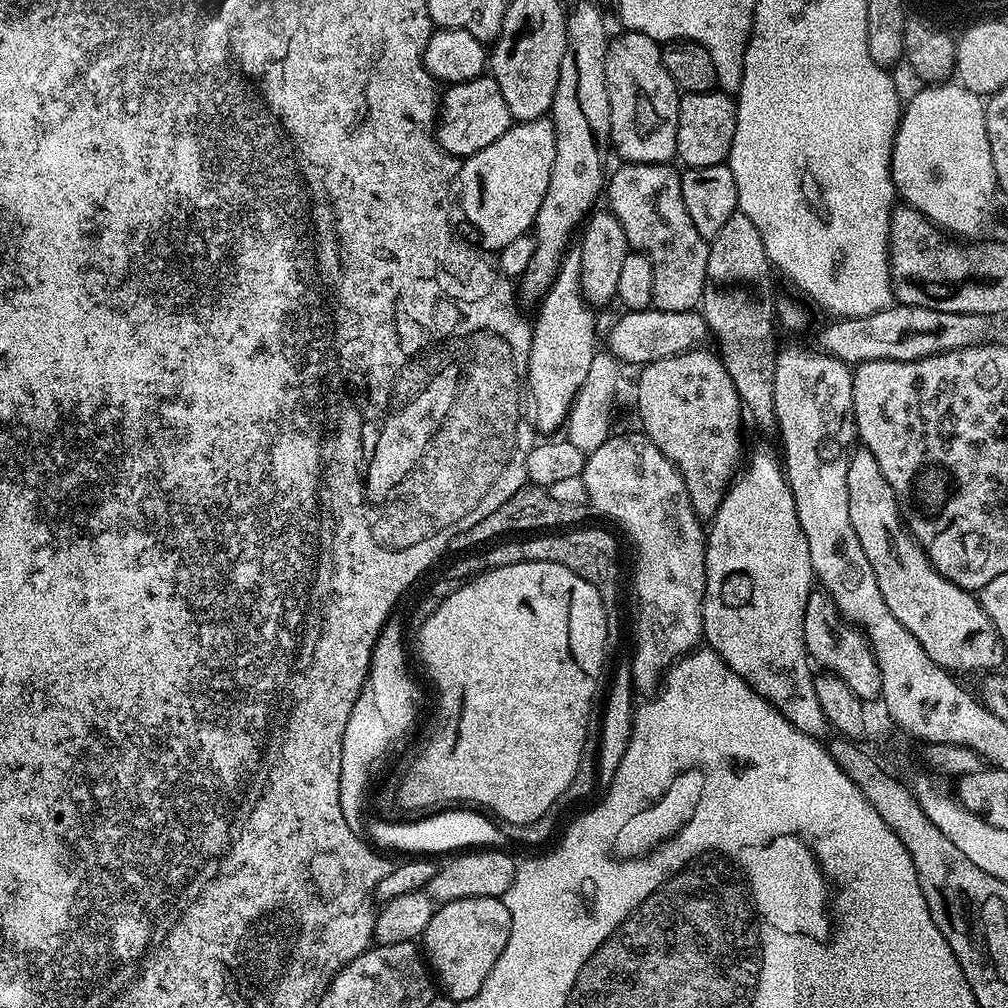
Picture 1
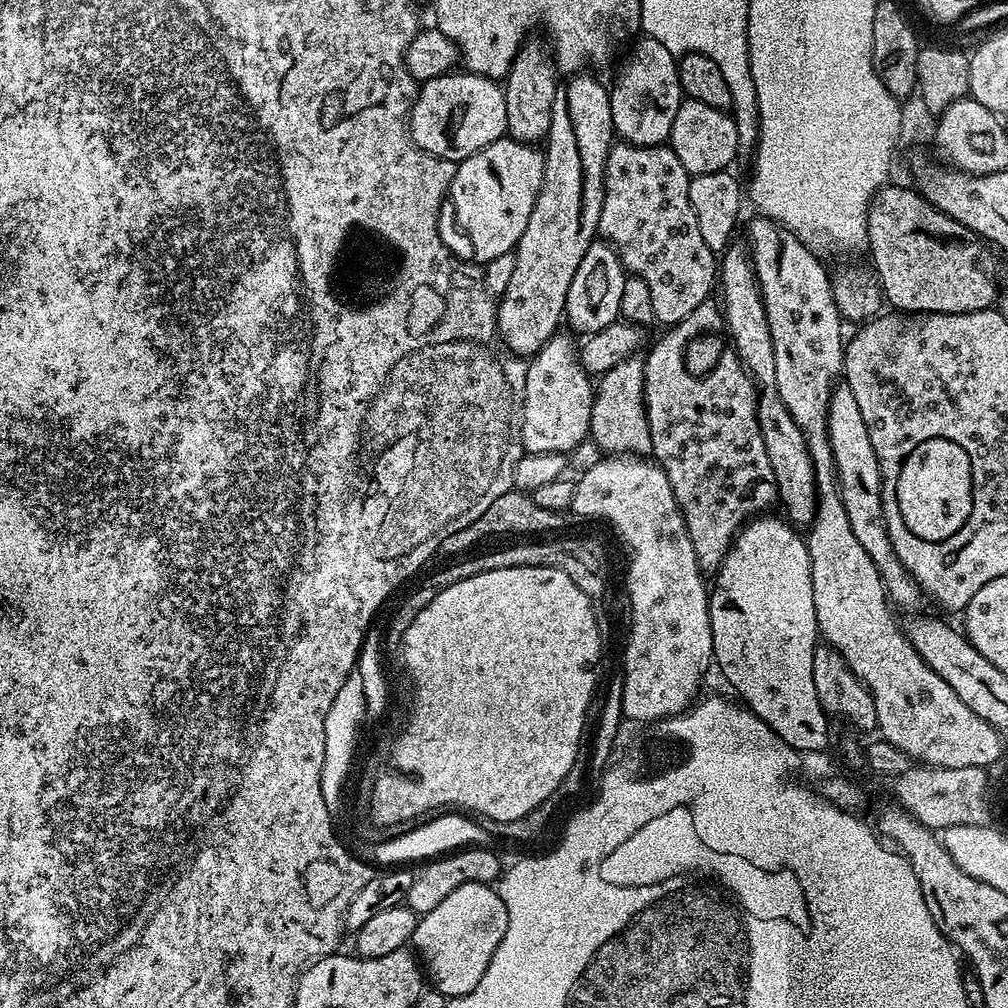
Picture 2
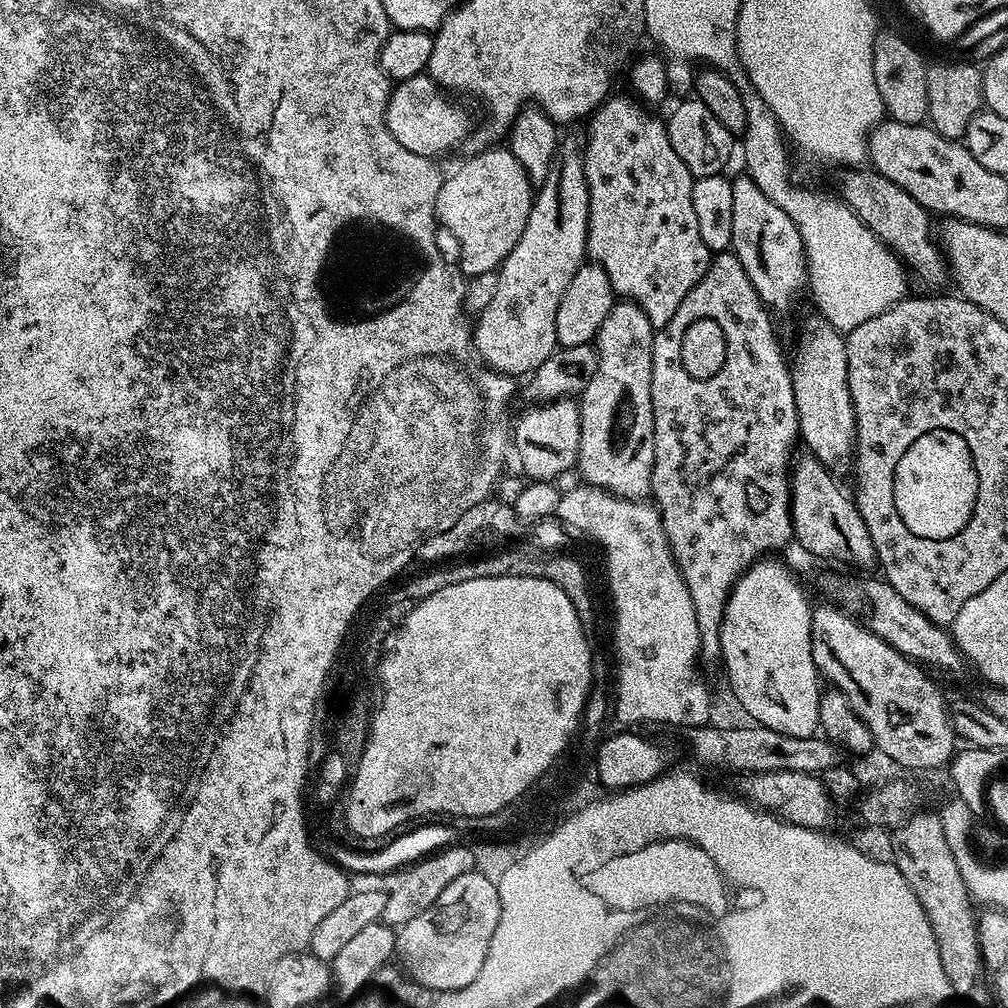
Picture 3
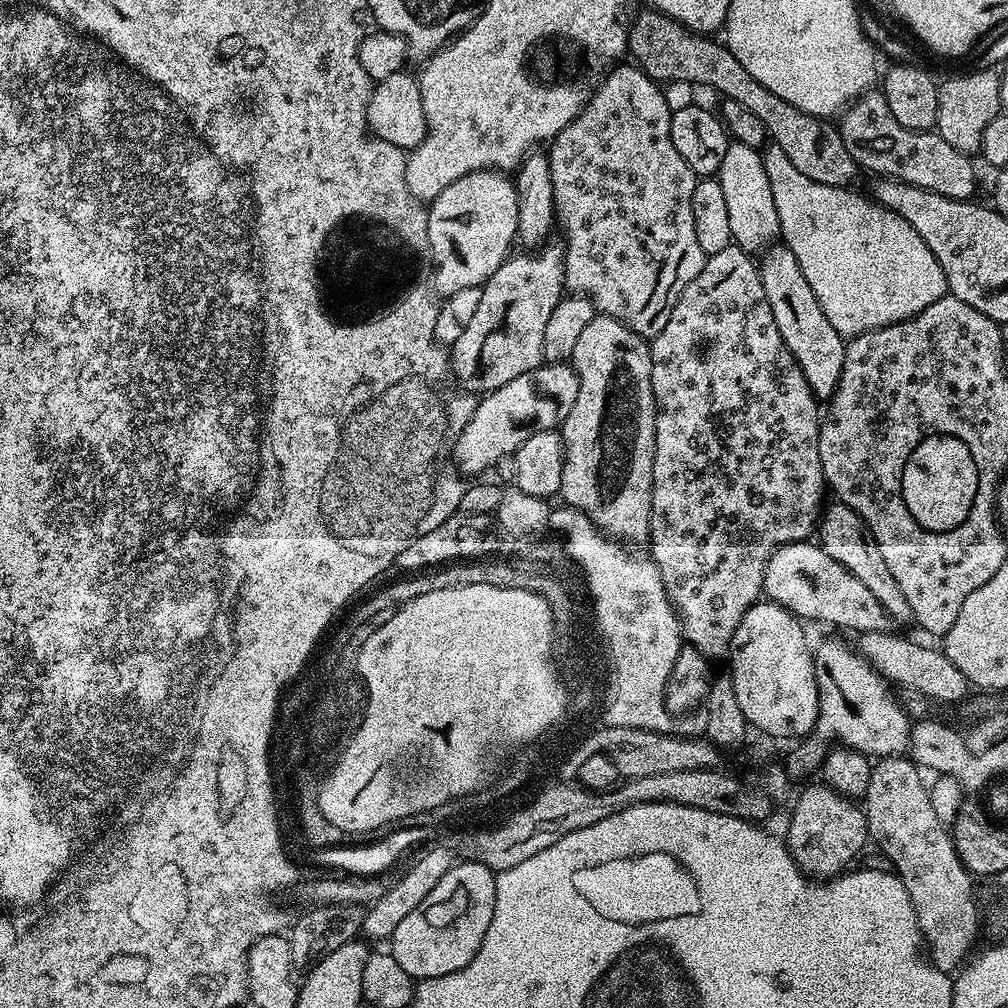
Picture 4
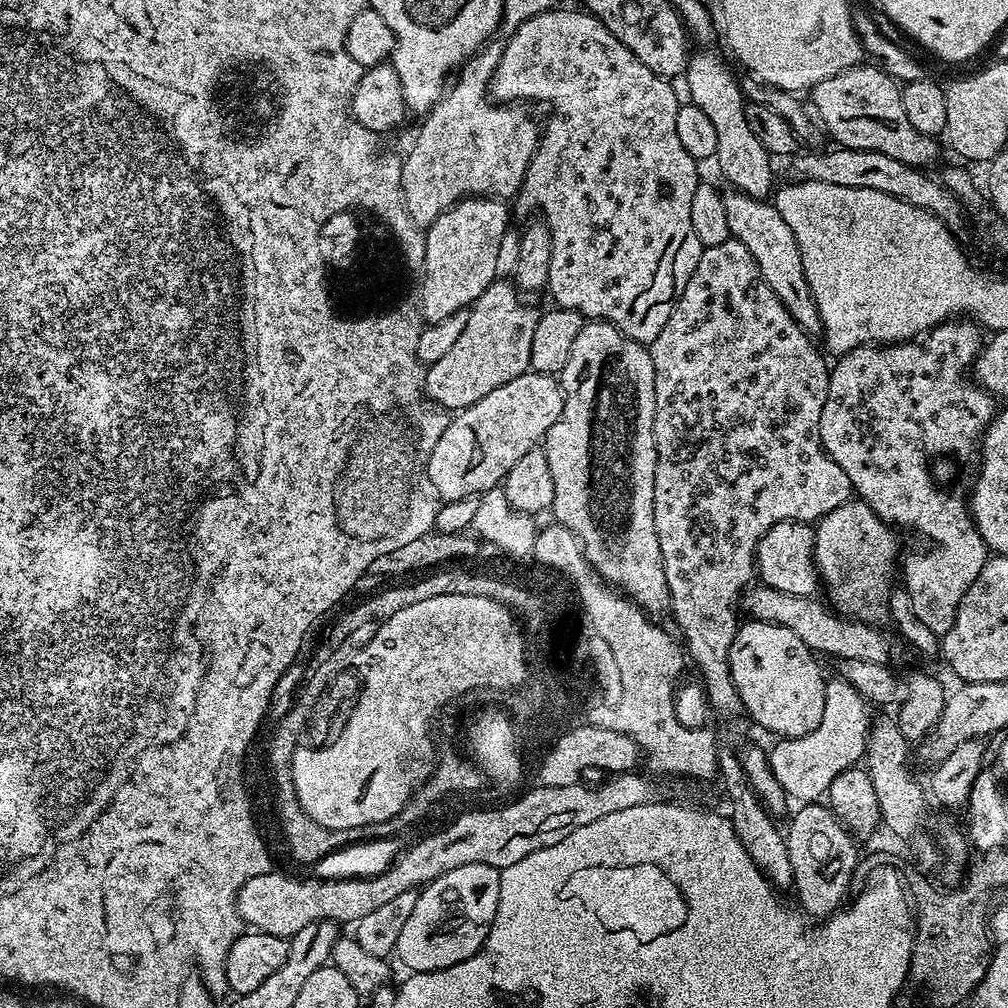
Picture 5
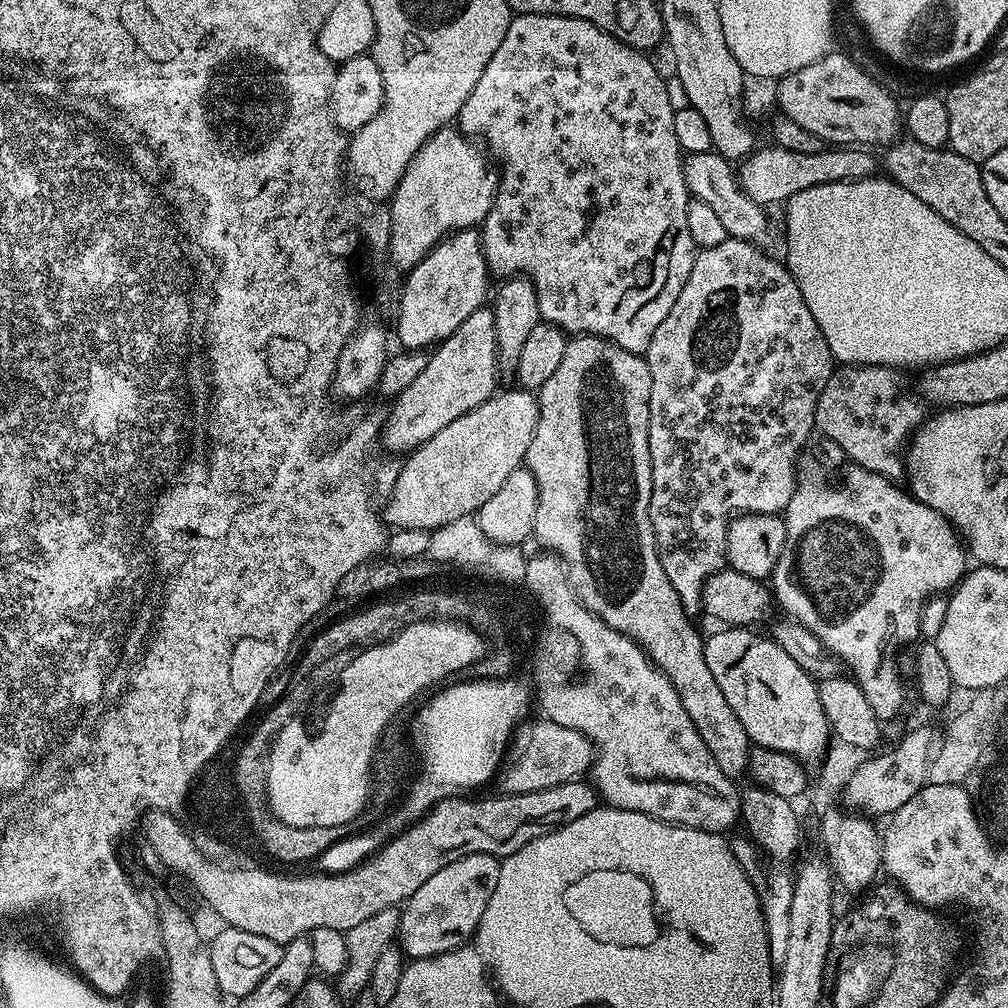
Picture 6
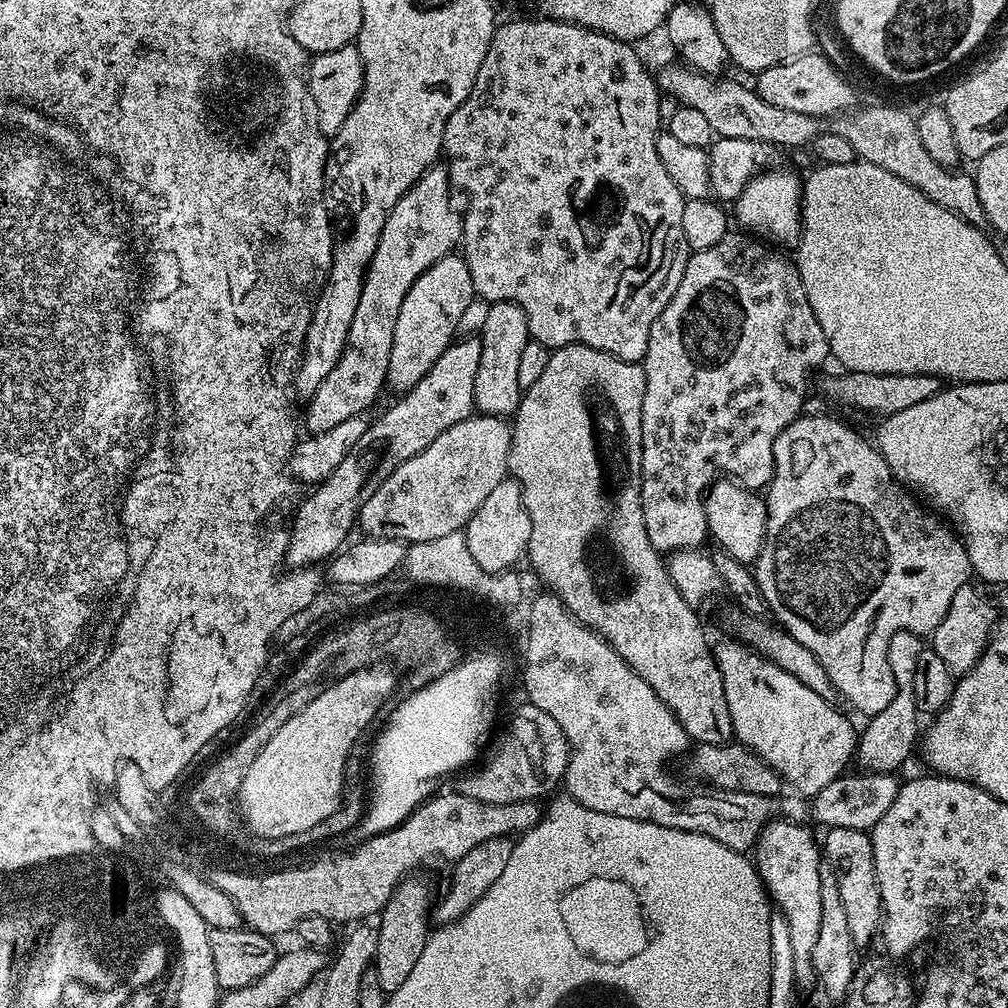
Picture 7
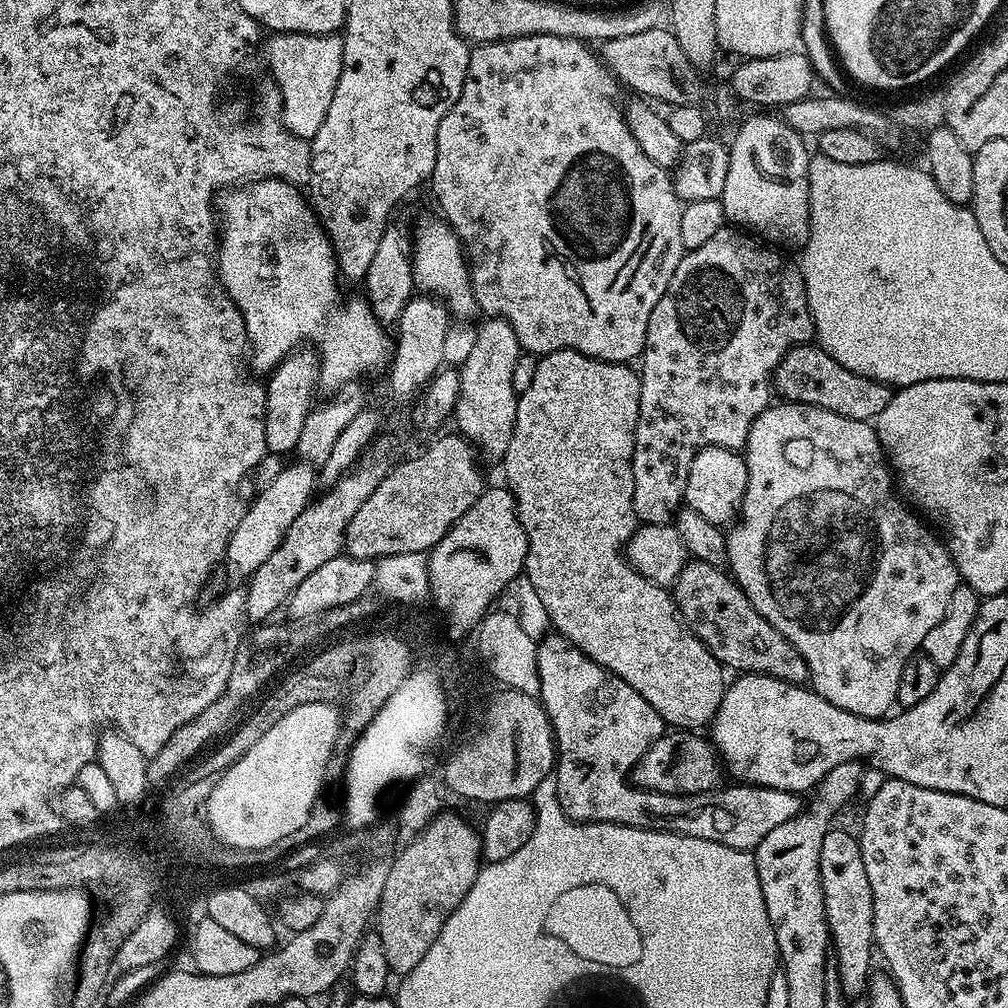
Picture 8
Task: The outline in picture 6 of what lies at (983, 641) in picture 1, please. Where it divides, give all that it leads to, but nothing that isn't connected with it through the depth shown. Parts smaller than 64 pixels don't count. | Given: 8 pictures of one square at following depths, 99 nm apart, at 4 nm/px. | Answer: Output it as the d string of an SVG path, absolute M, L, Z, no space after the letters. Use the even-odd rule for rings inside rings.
M716 151L684 156L684 177L689 193L710 206L718 213L722 226L726 226L729 237L733 240L748 240L757 246L764 246L768 240L768 216L765 209L740 188L733 165Z

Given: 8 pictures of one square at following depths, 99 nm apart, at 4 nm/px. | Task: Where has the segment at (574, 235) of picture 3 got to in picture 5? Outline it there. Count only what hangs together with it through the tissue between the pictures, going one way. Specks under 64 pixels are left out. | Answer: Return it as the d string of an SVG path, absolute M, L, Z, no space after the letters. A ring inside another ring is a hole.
M500 278L488 287L468 309L466 330L462 330L458 342L438 362L427 365L424 395L431 403L448 410L463 410L486 398L490 390L498 390L498 386L506 386L506 382L529 371L530 342L534 340L538 312L523 304L517 289L508 284Z

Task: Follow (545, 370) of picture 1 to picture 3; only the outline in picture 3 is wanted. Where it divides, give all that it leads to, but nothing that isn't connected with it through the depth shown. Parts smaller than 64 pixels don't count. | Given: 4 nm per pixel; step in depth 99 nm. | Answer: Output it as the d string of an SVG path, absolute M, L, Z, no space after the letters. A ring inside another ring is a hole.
M561 398L532 406L514 424L514 456L520 459L523 475L529 481L555 481L563 472L577 467L580 449L580 405L575 399Z

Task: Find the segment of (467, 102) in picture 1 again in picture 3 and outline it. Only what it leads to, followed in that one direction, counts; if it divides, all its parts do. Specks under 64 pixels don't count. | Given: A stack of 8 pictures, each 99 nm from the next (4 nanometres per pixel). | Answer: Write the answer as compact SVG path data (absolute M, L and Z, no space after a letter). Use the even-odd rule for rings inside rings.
M427 74L399 81L393 87L384 115L390 134L394 134L398 143L406 146L406 150L429 158L440 158L455 144L462 143L464 139L465 143L473 131L472 116L466 109L451 104L447 98L440 85L435 84Z

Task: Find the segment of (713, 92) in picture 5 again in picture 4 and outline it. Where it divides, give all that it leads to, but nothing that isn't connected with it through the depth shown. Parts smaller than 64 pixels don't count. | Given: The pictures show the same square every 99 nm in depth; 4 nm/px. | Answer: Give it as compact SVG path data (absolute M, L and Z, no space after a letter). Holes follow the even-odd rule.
M729 143L726 158L722 158L718 179L730 213L730 230L735 247L749 254L767 249L780 236L780 223L763 155L745 144Z

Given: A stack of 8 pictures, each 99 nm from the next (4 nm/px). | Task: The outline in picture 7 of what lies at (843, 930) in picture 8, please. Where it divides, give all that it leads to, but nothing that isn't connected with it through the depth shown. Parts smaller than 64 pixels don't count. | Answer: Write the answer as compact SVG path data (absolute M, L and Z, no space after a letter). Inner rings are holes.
M830 828L822 836L822 856L839 873L838 890L841 891L842 904L845 906L847 921L850 922L852 943L857 949L864 948L872 939L877 939L882 928L882 909L878 878L874 870L874 850L872 837L868 832Z

